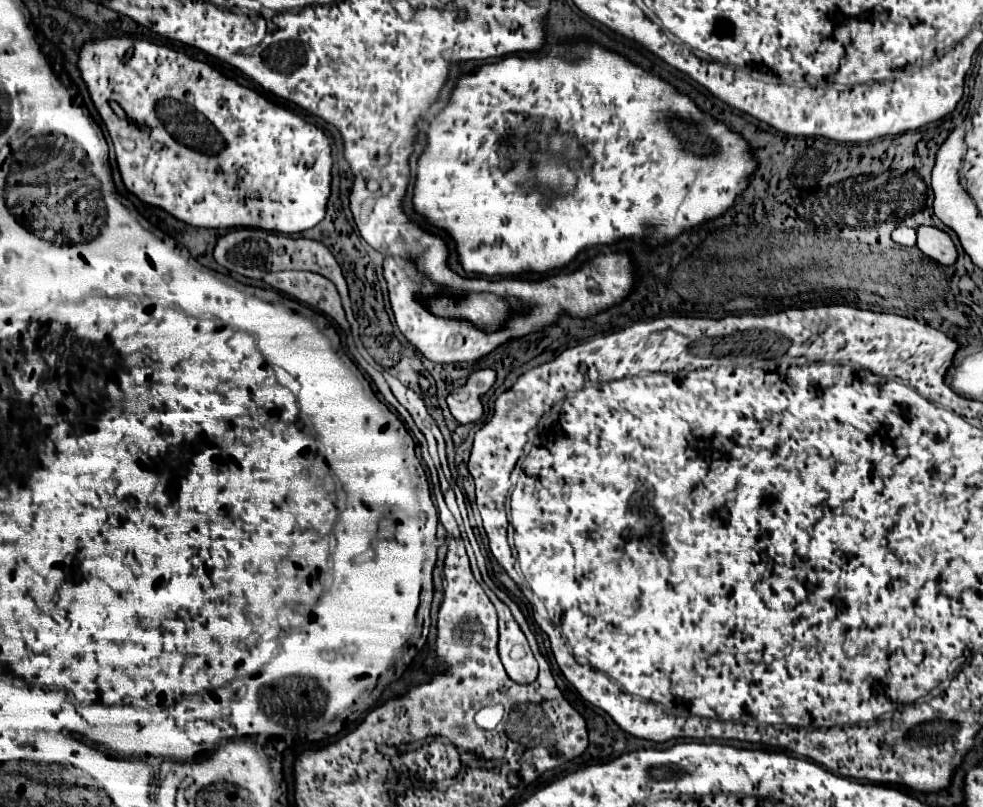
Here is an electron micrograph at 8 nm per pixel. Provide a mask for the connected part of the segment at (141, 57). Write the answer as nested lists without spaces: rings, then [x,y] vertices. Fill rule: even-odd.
[[[115,36],[89,40],[79,48],[77,68],[113,140],[121,180],[141,202],[157,206],[191,226],[215,230],[259,228],[275,234],[299,234],[311,230],[325,218],[331,196],[333,158],[329,136],[315,124],[309,124],[301,116],[261,98],[255,90],[239,86],[207,62],[199,62],[197,58],[143,38]],[[115,106],[123,110],[123,118],[117,116]],[[183,134],[189,136],[187,146],[177,142]],[[219,134],[225,138],[225,146],[221,150]],[[127,142],[133,142],[133,146],[125,148]]]

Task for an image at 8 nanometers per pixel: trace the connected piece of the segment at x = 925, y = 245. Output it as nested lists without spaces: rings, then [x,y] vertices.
[[[919,226],[917,228],[917,248],[925,256],[929,256],[945,266],[955,264],[959,258],[951,236],[935,226]]]

